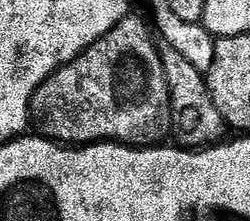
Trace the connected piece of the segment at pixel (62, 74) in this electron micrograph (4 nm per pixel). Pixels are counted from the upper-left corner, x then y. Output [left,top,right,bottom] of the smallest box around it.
[31,16,171,148]

